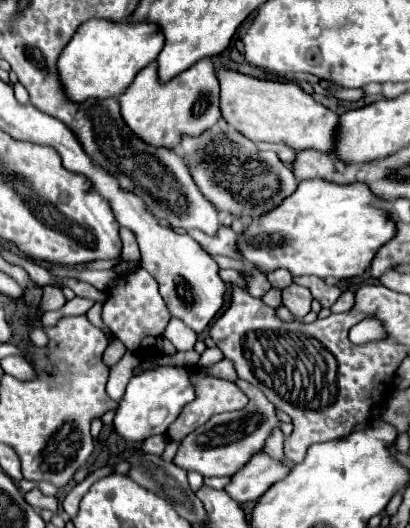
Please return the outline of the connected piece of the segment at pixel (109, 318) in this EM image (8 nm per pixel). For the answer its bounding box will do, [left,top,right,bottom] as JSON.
[102,269,170,351]

